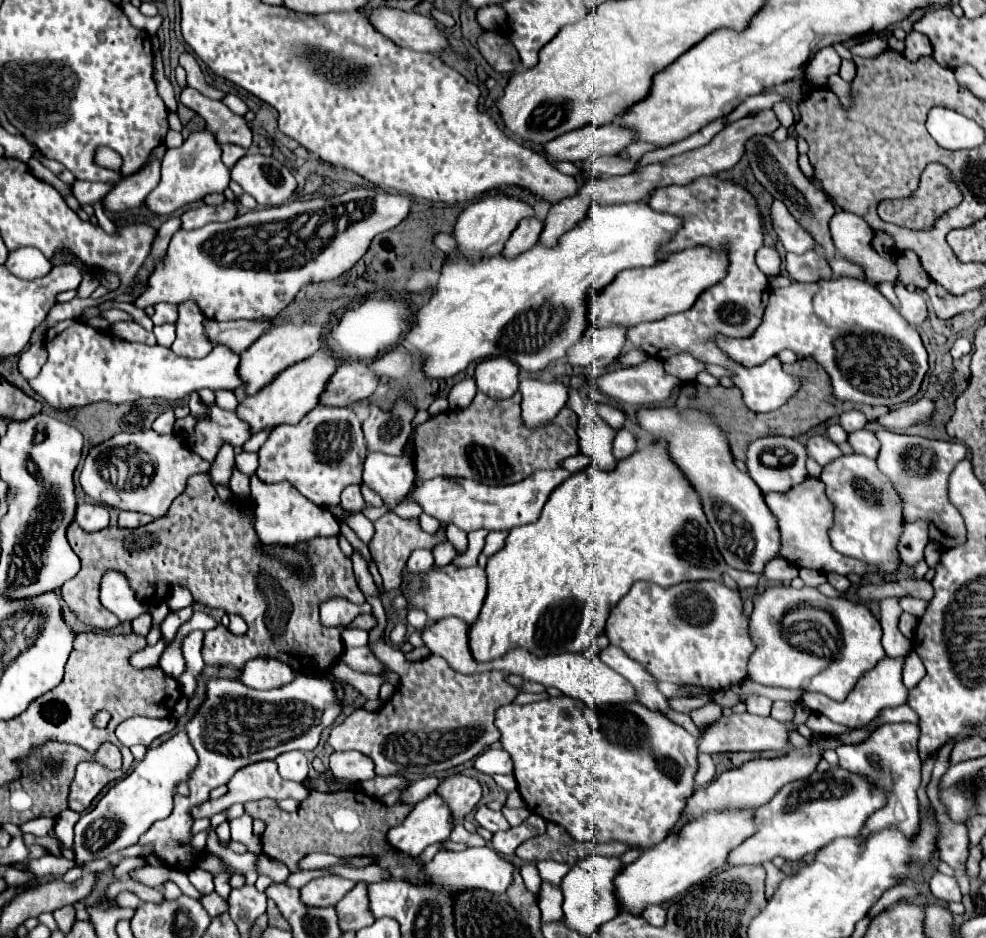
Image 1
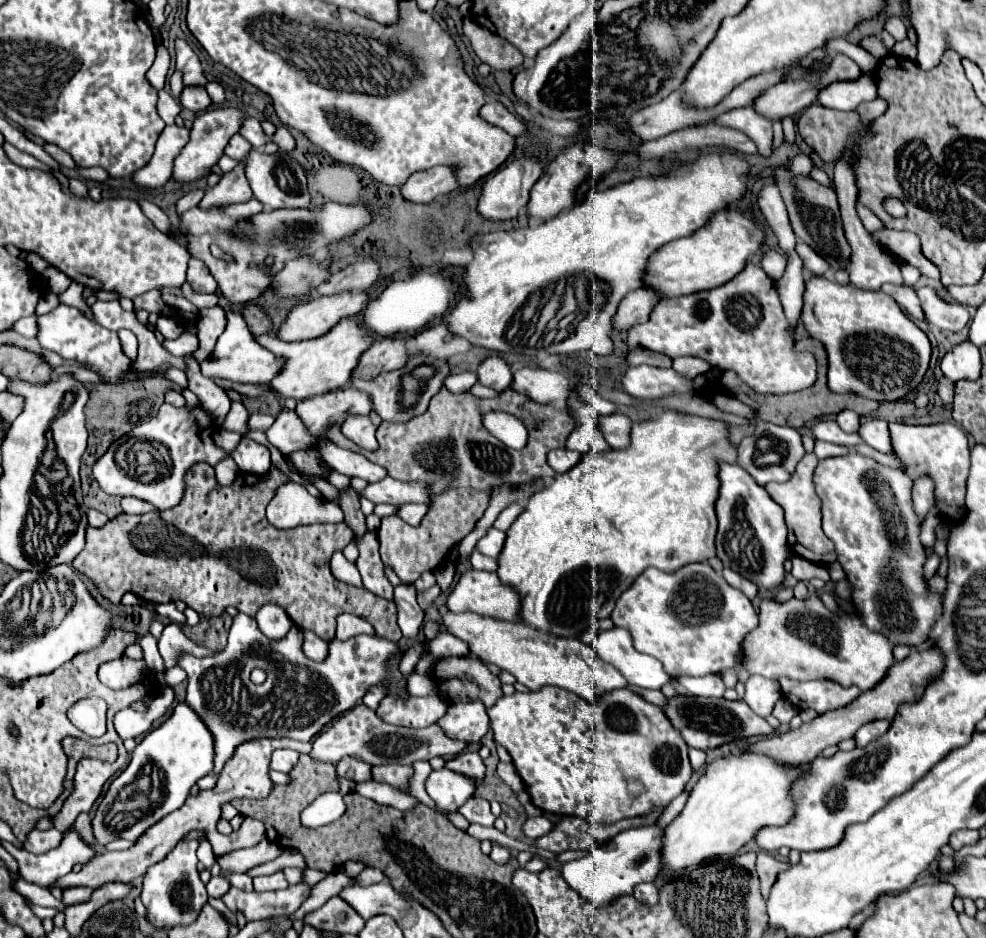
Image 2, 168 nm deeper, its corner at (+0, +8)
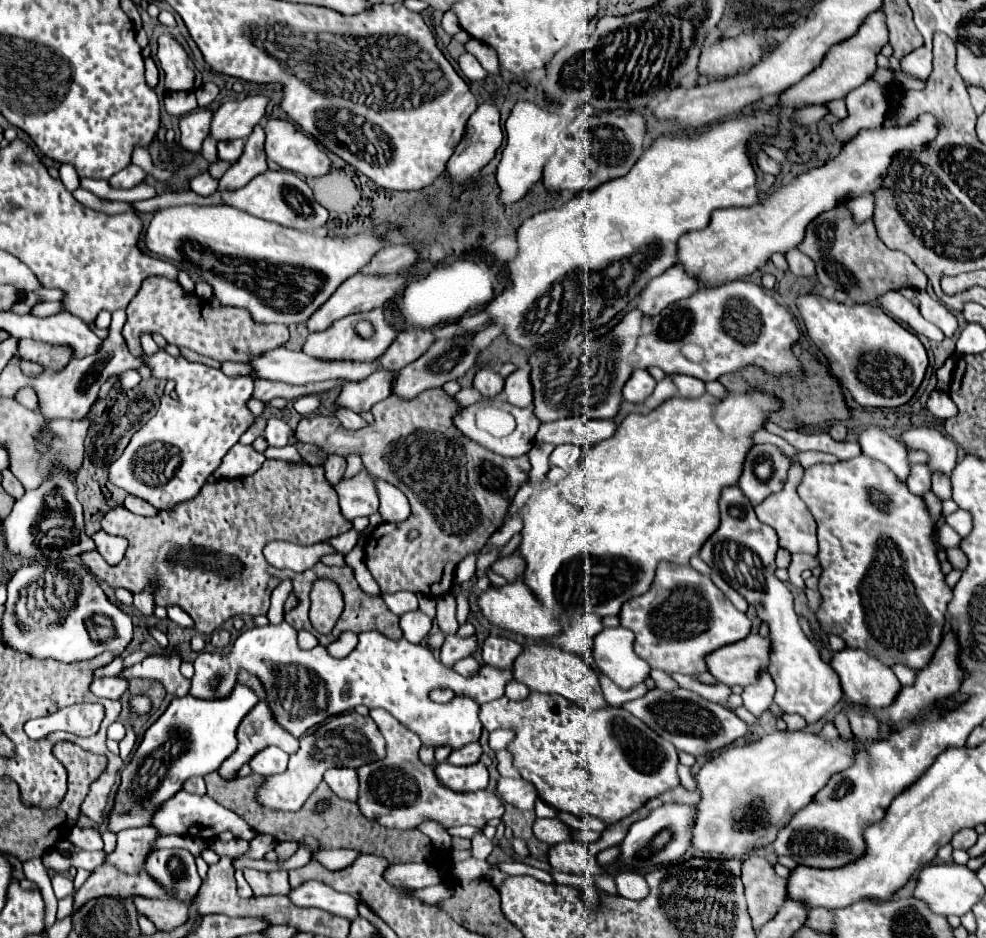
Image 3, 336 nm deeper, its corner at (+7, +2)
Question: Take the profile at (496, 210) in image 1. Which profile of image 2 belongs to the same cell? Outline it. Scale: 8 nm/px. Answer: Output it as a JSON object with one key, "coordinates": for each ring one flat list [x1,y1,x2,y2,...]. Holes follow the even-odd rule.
{"coordinates":[[538,156,518,158,518,160,510,162,510,164,506,164,504,168,500,168,498,172,494,172,482,186,482,194,480,194,480,200,478,200,480,216,484,220,492,220,492,222,514,220,518,216,518,212,526,206,530,188,536,184,540,174,542,174,542,164,540,164]]}

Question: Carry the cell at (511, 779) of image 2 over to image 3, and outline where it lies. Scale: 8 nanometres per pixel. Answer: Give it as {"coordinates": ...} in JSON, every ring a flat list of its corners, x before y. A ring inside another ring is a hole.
{"coordinates":[[499,750,497,752,497,760,499,760,499,772,501,772,501,776,509,776,509,778,519,776,517,768,513,766,513,756,511,756,509,750]]}

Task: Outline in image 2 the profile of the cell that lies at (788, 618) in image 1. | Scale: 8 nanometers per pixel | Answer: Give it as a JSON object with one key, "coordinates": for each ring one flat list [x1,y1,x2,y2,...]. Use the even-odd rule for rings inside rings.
{"coordinates":[[808,594,806,598,790,598,788,602,762,600,760,604,760,624,756,632,746,640,744,646,744,666,750,674,760,674,770,680,790,678,796,682,806,680,832,680,840,686,848,688,856,684,860,690,872,688,880,676,892,666,892,644,880,632,872,632,864,626,864,622,856,614,836,614,824,606,818,594]]}

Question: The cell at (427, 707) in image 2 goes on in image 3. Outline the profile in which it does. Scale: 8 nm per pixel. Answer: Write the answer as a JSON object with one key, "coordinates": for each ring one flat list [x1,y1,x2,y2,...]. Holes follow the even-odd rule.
{"coordinates":[[371,710,369,714,373,722,379,726,385,742,387,742,387,756,377,762,369,762,357,768,359,776,359,810,365,818,397,830,413,830,425,820,435,820,443,828,449,826,485,826,491,818,503,816,503,800,489,790,477,792,453,792,445,788,439,778,435,776,437,762,423,764,417,754,417,734,397,722,385,710]]}

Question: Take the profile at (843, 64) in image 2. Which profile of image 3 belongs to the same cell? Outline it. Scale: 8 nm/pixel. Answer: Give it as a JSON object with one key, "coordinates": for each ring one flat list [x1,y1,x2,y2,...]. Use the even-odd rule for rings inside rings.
{"coordinates":[[877,10,865,18,865,22,857,30,857,34,853,34,845,42,839,42,837,46,833,46,829,50,829,54,825,54,825,58,817,70,807,74,793,88,785,90,779,96,779,102,783,106,793,108,793,106,805,106,805,104,825,104,825,102,831,102,837,98,845,98,849,94,849,90,861,86,867,78,871,78,871,74,877,68,877,54,881,52,881,48,887,42,889,42,889,30,887,30,887,22,885,22,885,12]]}

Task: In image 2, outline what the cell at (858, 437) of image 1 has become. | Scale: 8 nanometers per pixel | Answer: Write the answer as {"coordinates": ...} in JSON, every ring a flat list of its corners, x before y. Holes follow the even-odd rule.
{"coordinates":[[870,418,868,422,864,422,858,430,858,434,862,436,862,440,876,448,878,452,890,454,892,446,890,446,890,436,888,436,888,422,880,420,880,418]]}

